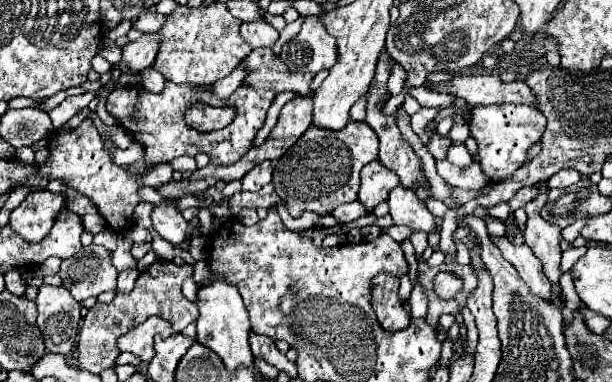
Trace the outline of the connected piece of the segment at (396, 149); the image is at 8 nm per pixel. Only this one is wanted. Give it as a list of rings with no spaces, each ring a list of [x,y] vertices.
[[[383,52],[383,56],[379,58],[379,64],[377,64],[377,72],[375,72],[375,80],[373,80],[373,84],[371,84],[371,88],[369,88],[369,98],[367,98],[367,118],[365,118],[365,122],[375,130],[375,134],[379,136],[379,160],[387,166],[387,168],[391,168],[393,172],[397,172],[397,176],[399,176],[399,184],[401,186],[407,186],[407,188],[411,188],[413,184],[417,184],[417,182],[423,182],[423,176],[421,176],[421,170],[419,170],[419,158],[415,156],[415,152],[409,148],[409,144],[403,140],[403,136],[401,136],[401,132],[397,132],[397,126],[395,126],[395,120],[393,120],[393,116],[383,116],[381,114],[381,98],[383,98],[383,94],[387,94],[387,78],[389,78],[389,70],[391,70],[391,66],[389,66],[389,54],[387,52]]]

